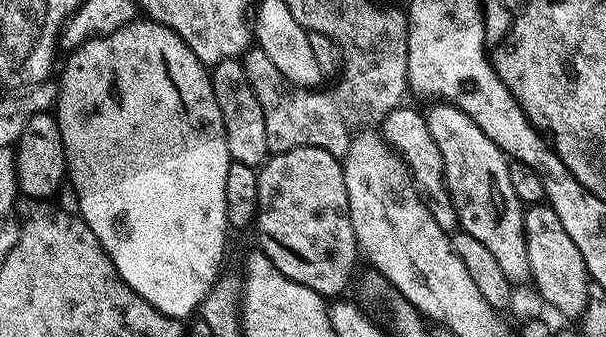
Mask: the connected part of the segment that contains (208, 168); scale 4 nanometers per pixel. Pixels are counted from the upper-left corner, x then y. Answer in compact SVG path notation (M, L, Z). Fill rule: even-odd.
M148 17L136 18L134 23L127 23L116 31L87 38L66 58L67 64L64 65L63 72L57 75L59 98L55 101L53 111L61 129L63 156L67 159L66 178L69 180L69 187L71 183L76 197L79 198L78 212L87 222L87 227L93 229L97 241L101 241L101 245L109 253L123 280L161 313L180 321L186 320L186 315L193 315L215 287L219 279L219 266L223 263L223 246L226 245L229 234L225 213L225 176L228 175L229 165L233 160L225 141L221 109L217 105L217 97L213 97L208 68L173 28Z

